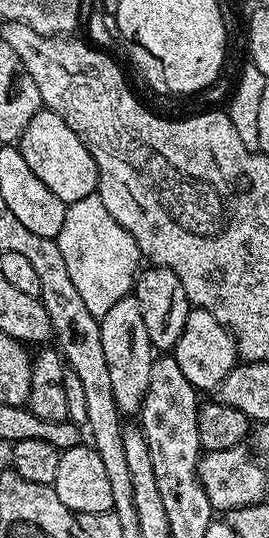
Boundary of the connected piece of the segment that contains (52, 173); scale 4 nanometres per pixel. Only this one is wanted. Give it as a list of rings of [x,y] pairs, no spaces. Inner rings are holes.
[[[47,110],[34,114],[34,118],[30,118],[30,126],[26,126],[20,135],[18,147],[30,170],[34,170],[34,174],[52,193],[58,194],[64,205],[78,202],[96,192],[98,166],[90,150],[86,150],[82,138],[78,138],[78,134],[74,134],[74,130],[70,130],[58,114]]]

